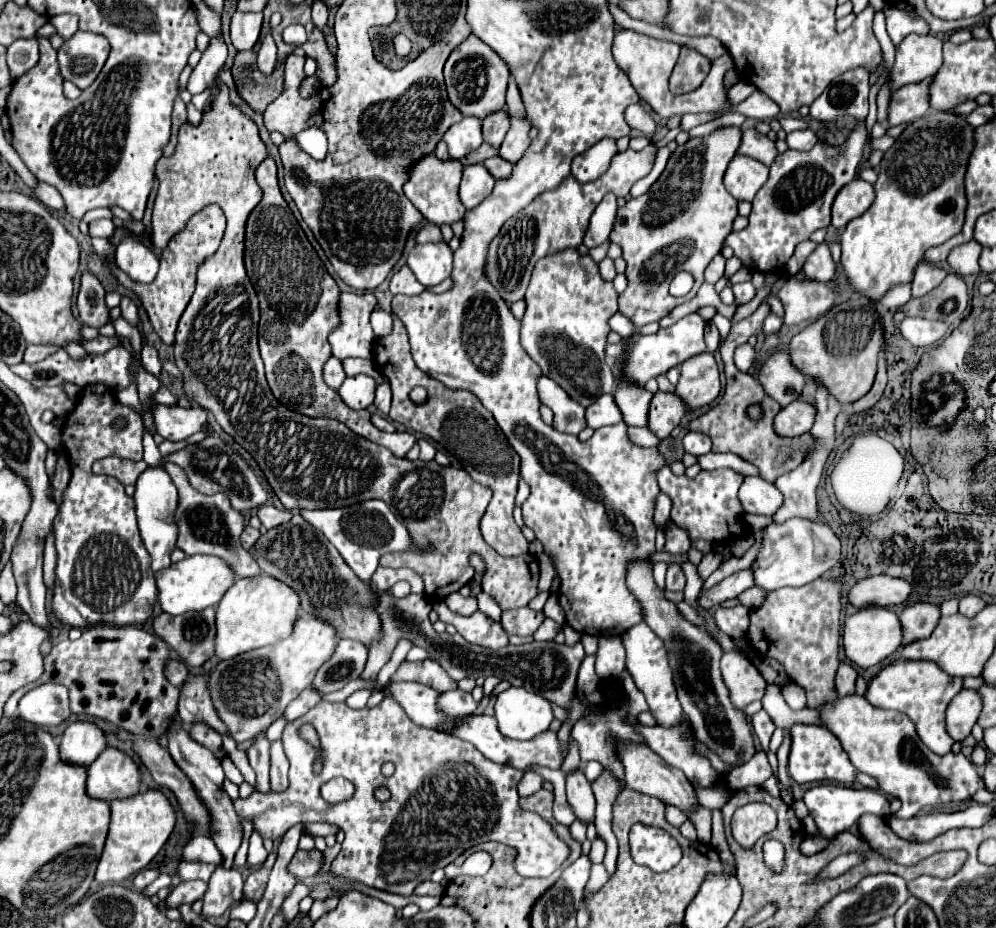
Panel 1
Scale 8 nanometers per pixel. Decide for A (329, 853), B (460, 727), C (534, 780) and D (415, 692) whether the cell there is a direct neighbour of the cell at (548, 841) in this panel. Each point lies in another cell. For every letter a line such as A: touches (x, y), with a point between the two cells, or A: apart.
A: touches (336, 856)
B: touches (479, 750)
C: touches (518, 784)
D: touches (407, 715)

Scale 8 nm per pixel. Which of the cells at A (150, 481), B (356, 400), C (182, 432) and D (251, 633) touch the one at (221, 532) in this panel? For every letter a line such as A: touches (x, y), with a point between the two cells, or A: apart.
A: touches (177, 503)
B: apart
C: apart
D: touches (248, 576)

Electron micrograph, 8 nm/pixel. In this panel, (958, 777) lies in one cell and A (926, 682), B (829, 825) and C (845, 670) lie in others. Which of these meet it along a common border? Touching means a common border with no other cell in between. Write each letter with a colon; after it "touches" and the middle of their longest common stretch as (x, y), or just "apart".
A: touches (913, 724)
B: touches (884, 792)
C: touches (845, 694)

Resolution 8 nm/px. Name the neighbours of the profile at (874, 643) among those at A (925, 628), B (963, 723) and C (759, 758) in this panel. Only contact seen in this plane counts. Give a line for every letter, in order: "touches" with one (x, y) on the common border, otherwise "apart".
A: touches (901, 628)
B: apart
C: apart

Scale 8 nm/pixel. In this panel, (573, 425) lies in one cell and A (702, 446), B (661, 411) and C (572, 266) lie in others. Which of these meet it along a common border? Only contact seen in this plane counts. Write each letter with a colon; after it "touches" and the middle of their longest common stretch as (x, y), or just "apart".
A: apart
B: apart
C: touches (563, 390)

